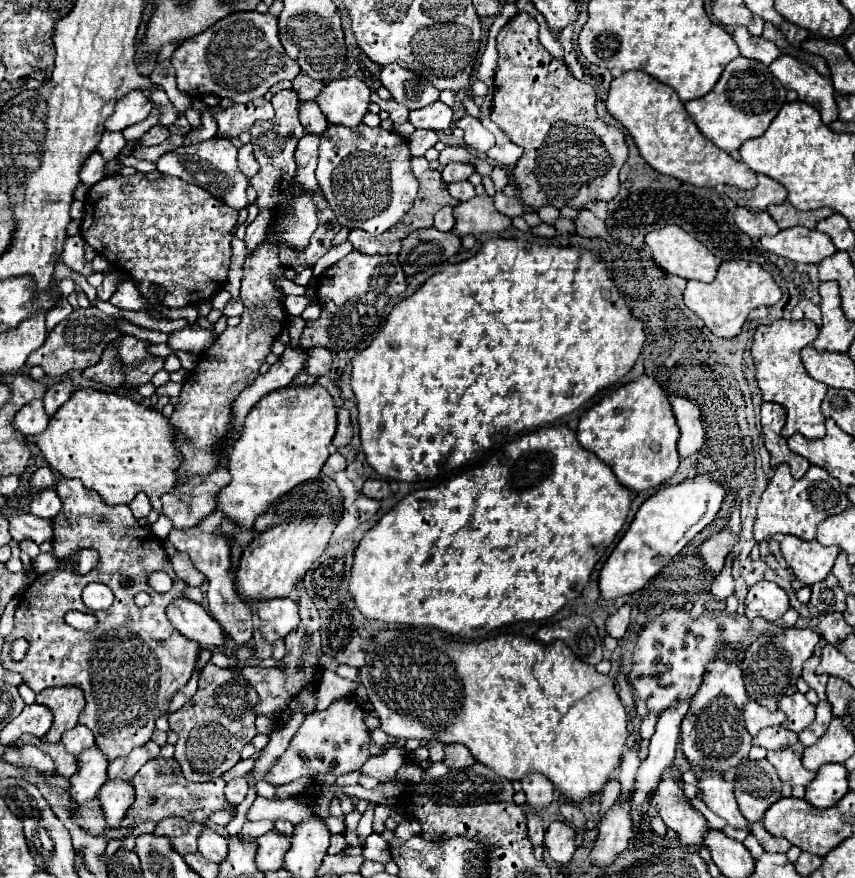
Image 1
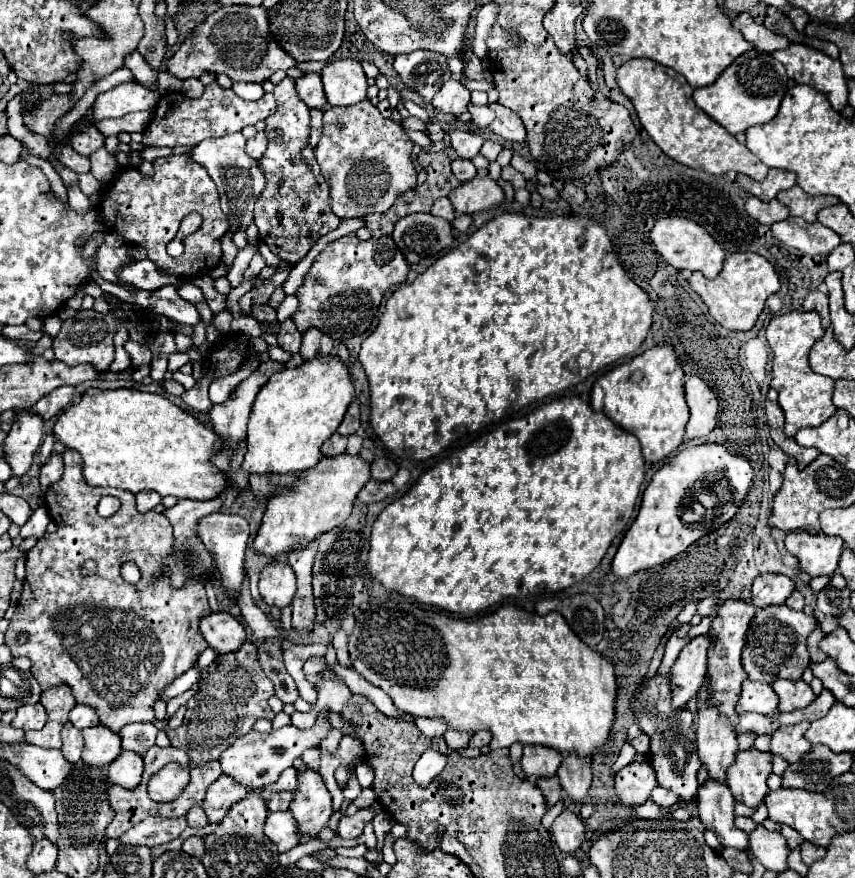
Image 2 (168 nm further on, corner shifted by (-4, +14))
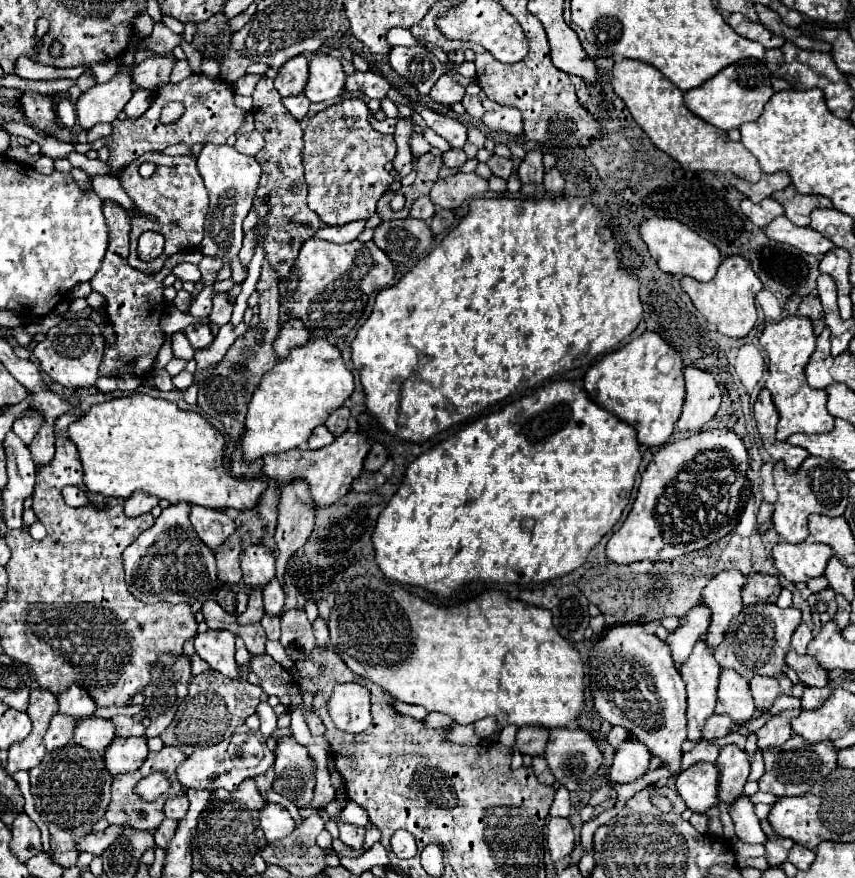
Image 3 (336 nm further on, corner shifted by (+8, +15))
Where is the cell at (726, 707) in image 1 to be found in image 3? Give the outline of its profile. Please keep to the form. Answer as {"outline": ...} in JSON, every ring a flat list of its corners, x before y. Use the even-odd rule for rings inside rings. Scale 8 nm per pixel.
{"outline":[[725,569,719,571,703,589,703,601,711,607,711,625,707,633,707,643,711,649,723,641,723,635,729,627,729,621,741,613,741,589,747,583,747,577,739,569]]}

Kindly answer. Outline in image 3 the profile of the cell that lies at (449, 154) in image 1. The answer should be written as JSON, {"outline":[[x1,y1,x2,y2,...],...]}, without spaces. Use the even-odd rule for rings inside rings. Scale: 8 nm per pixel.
{"outline":[[413,133,413,135,411,135,411,141,409,141,409,149,411,149,413,157,421,157,423,153,431,151,431,145,425,141,425,137,423,137,423,135]]}

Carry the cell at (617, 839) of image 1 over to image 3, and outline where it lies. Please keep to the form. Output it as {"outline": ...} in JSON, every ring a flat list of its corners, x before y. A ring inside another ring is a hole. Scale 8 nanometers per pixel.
{"outline":[[629,737,615,749,613,767,609,771,611,783,637,781,649,767,649,759,651,759,651,753,649,753,647,745,641,745,639,741]]}

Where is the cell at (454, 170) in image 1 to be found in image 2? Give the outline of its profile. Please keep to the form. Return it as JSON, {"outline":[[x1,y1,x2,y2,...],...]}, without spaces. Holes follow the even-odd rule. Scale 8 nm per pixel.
{"outline":[[449,130,449,136,451,136,451,146,457,150,457,156,463,160,475,158,483,146,483,138,479,134]]}

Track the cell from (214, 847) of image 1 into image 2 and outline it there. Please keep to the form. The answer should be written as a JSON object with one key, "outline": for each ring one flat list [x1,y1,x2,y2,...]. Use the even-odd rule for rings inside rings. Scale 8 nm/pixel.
{"outline":[[193,806,191,812,187,812,187,824,191,828,205,828,209,824,209,820,205,816,205,810,201,806]]}

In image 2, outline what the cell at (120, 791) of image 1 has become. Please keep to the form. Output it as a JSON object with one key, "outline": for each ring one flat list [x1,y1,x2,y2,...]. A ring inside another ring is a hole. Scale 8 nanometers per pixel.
{"outline":[[121,752,109,764,107,778,109,778,109,782,131,790,131,788,135,788,141,782,141,772,143,772,143,758,139,754]]}

